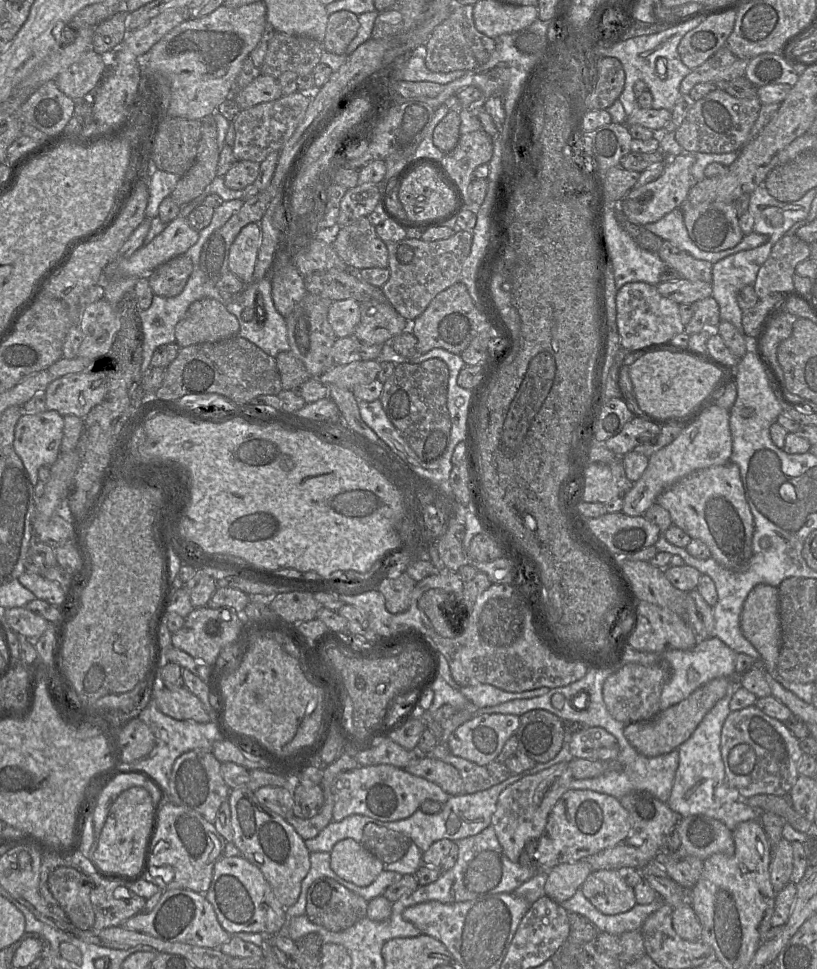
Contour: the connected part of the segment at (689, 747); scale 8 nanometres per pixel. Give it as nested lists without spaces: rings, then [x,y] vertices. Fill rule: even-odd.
[[[732,691],[714,705],[689,739],[678,747],[679,765],[667,805],[682,818],[704,815],[723,822],[733,831],[740,823],[760,820],[760,817],[747,805],[738,790],[729,783],[724,770],[720,738],[723,724],[731,712],[729,709],[731,698]]]

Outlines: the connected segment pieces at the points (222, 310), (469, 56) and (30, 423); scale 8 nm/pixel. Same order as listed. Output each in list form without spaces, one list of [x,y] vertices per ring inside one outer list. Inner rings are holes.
[[[214,298],[194,301],[175,327],[176,344],[187,347],[206,342],[218,342],[236,336],[237,318]]]
[[[453,5],[450,16],[437,26],[426,43],[425,65],[432,72],[470,71],[486,63],[496,47],[494,39],[479,32],[474,24],[473,5]]]
[[[57,411],[23,414],[17,422],[14,449],[35,487],[41,466],[51,466],[61,452],[64,417]]]

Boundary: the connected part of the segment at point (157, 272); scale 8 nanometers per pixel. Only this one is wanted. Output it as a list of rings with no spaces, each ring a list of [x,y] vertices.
[[[185,255],[174,257],[147,275],[154,295],[174,297],[182,292],[192,272],[193,263]]]

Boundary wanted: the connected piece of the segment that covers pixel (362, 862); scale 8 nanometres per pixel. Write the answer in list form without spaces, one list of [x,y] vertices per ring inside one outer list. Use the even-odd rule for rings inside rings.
[[[354,839],[337,842],[330,852],[330,867],[343,880],[359,887],[369,886],[385,864]]]

